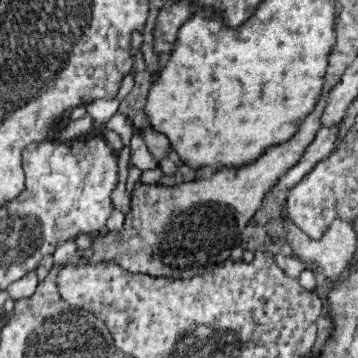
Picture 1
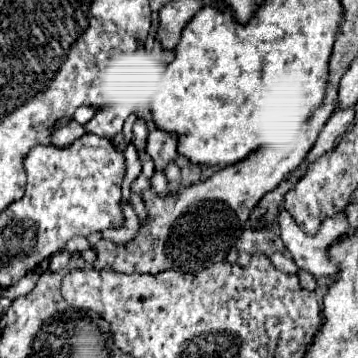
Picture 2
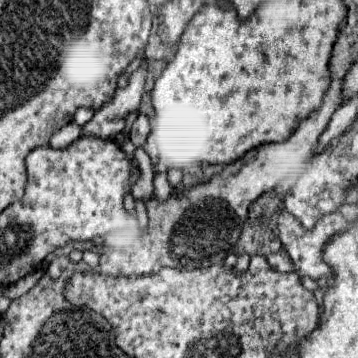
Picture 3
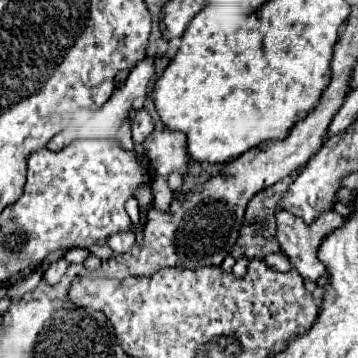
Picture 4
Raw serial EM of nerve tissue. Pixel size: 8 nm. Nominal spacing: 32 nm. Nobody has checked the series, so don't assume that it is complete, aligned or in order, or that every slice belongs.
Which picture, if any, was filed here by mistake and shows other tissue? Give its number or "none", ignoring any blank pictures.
none

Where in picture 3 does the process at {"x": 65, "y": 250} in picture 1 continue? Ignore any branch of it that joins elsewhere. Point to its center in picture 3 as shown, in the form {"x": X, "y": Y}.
{"x": 55, "y": 268}

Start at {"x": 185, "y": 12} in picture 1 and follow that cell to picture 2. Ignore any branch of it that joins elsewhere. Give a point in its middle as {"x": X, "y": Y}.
{"x": 178, "y": 13}

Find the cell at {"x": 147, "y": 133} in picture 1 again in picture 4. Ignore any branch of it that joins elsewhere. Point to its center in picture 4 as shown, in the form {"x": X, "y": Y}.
{"x": 167, "y": 152}

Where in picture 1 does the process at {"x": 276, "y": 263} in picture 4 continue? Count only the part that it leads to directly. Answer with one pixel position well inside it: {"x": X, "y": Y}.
{"x": 292, "y": 266}

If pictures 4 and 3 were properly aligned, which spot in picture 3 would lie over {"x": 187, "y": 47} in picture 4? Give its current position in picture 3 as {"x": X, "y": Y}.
{"x": 187, "y": 47}

